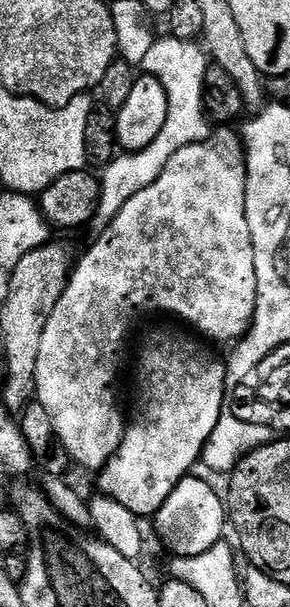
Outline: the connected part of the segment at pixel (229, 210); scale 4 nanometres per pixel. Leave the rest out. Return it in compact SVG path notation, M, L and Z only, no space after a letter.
M220 128L203 142L195 142L189 146L183 146L166 164L162 176L150 188L142 188L118 212L118 216L112 218L112 223L102 231L95 239L96 243L81 256L80 262L75 263L74 269L68 276L68 283L50 316L46 320L46 328L42 332L42 348L38 348L38 372L36 373L36 396L35 401L46 408L50 415L50 424L56 430L59 445L64 445L63 453L69 459L73 458L80 466L88 470L99 472L114 456L124 439L126 429L126 414L120 411L116 403L116 381L120 378L120 349L132 330L132 325L139 320L143 314L173 314L181 318L188 326L197 330L195 333L201 339L212 342L228 342L235 344L247 334L255 314L256 294L258 293L258 277L255 276L254 268L254 244L250 236L250 207L246 200L246 184L248 183L248 165L244 162L244 144L239 133L236 134L232 128Z

